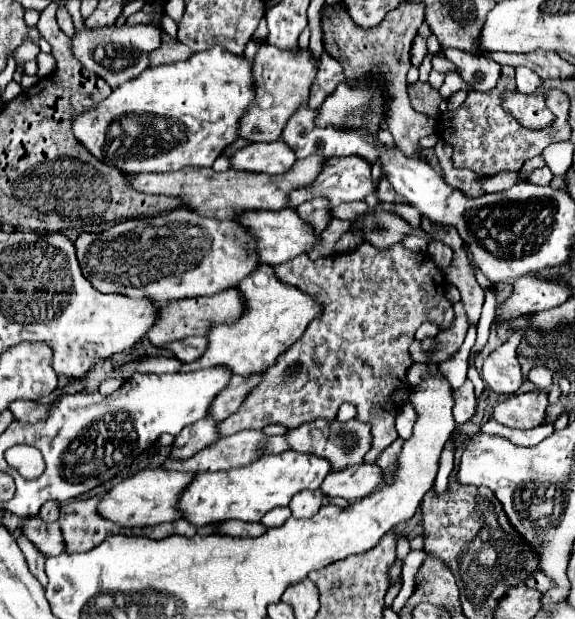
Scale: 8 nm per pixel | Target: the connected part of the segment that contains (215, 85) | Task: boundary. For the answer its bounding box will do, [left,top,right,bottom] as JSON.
[74,45,252,173]

